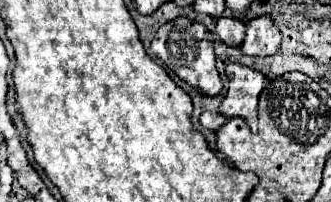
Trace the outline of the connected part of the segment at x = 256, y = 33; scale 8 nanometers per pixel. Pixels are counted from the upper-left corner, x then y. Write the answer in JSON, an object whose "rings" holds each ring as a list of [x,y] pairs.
{"rings":[[[259,16],[247,24],[247,36],[245,42],[241,44],[241,50],[247,56],[265,58],[273,56],[279,50],[279,44],[281,44],[279,28],[273,24],[269,16]]]}

